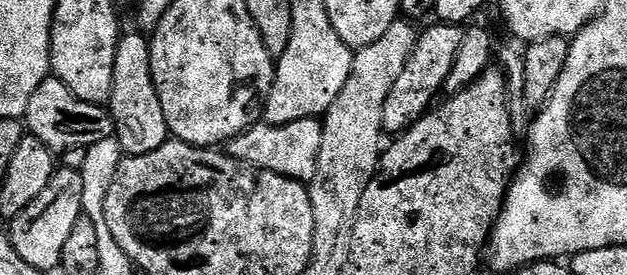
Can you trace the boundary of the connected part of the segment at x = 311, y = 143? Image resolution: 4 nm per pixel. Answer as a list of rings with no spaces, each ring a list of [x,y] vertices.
[[[316,117],[299,119],[286,125],[254,124],[246,133],[240,133],[228,142],[227,152],[237,161],[244,161],[256,169],[266,169],[284,177],[294,177],[296,181],[308,183],[315,175],[315,163],[319,147],[323,143],[322,122]]]

